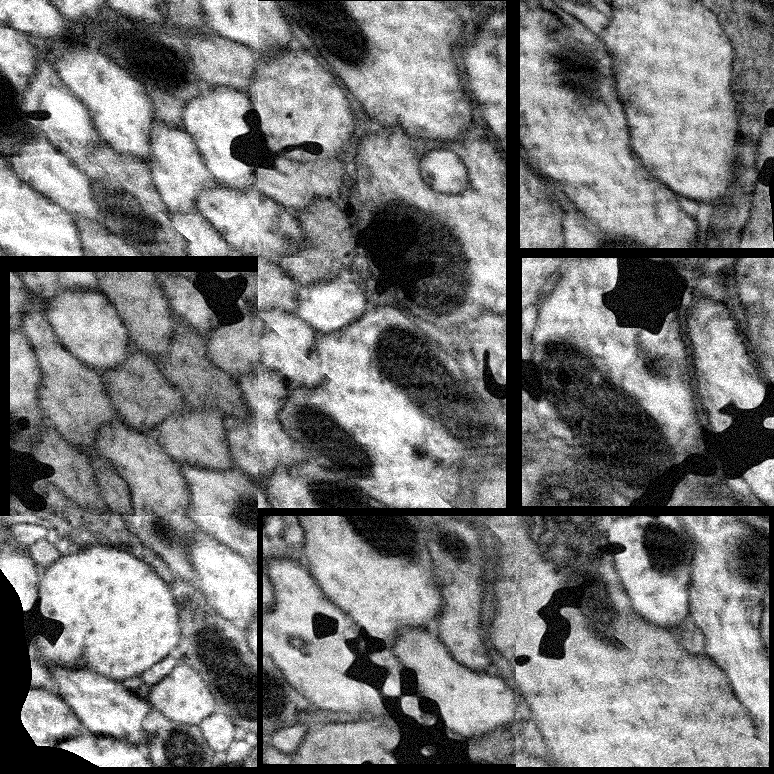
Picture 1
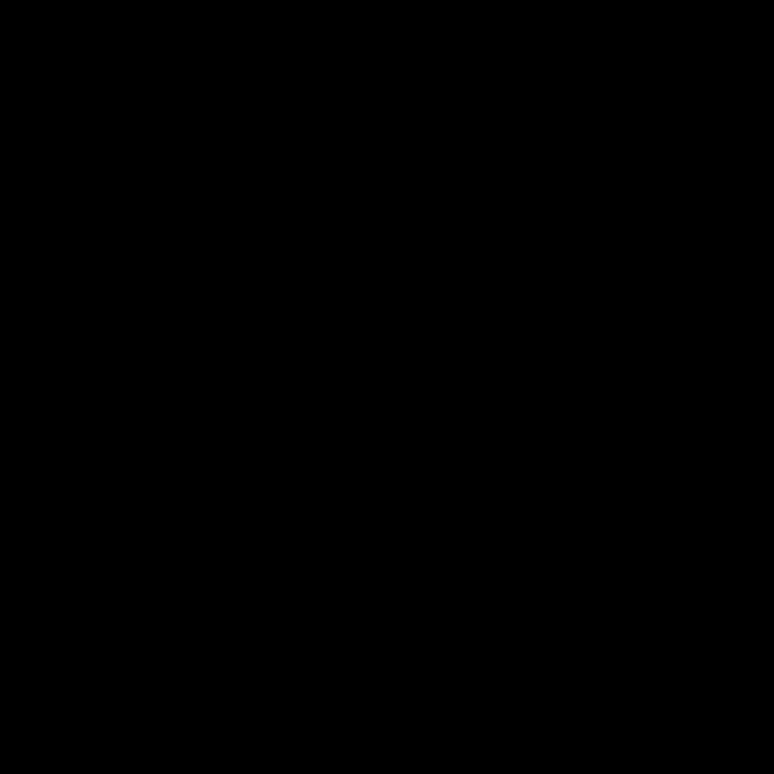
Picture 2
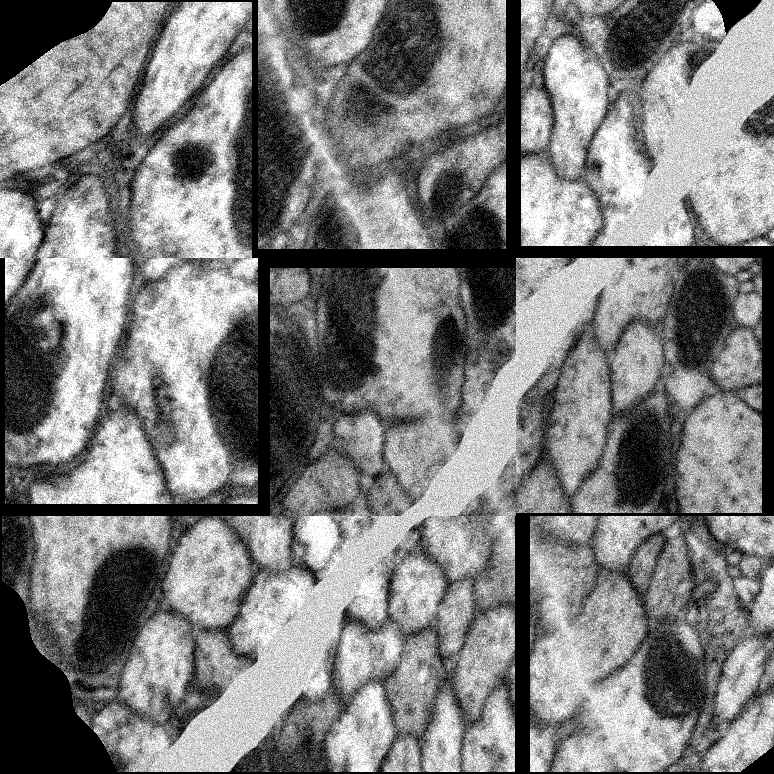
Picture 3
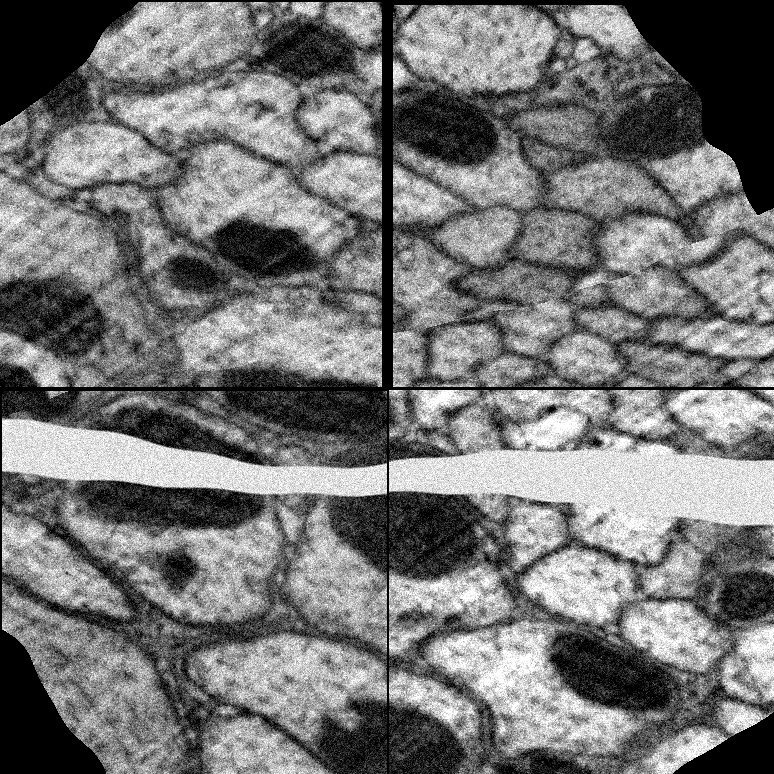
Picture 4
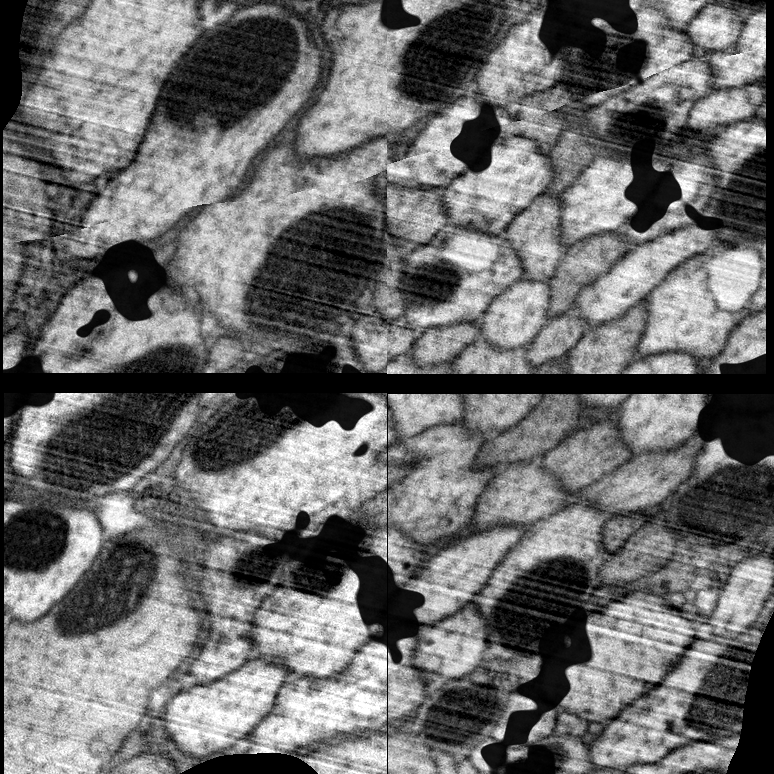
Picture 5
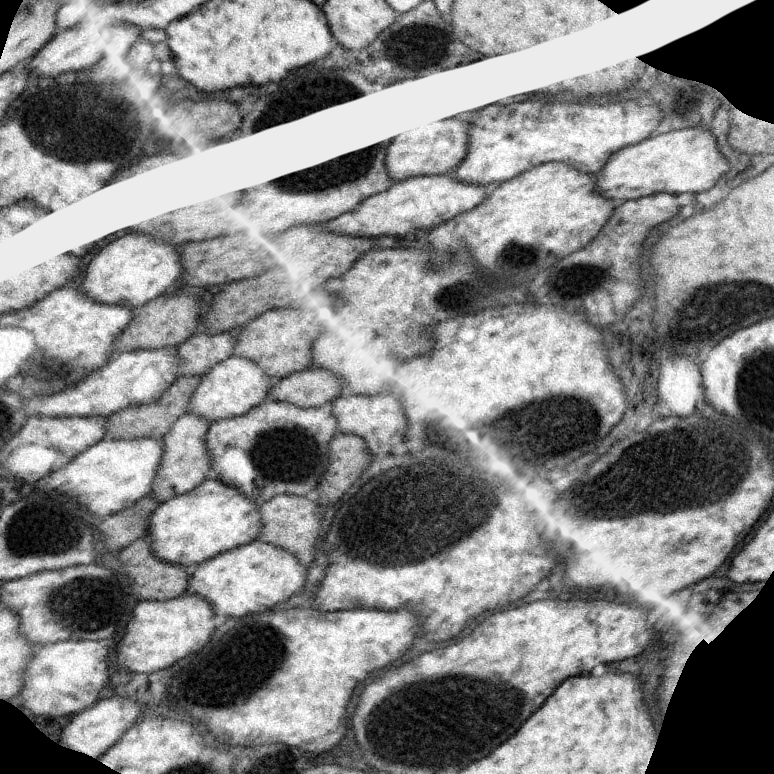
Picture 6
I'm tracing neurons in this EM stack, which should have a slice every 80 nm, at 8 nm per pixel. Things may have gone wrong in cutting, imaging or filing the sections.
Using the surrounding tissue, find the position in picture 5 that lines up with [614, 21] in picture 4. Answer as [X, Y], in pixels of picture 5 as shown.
[744, 610]

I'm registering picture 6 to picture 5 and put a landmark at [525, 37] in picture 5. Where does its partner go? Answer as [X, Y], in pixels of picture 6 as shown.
[141, 657]

